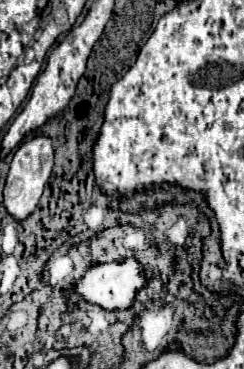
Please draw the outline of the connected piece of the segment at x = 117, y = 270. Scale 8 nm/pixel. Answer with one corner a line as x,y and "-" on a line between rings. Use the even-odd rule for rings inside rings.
122,258
122,260
116,260
116,262
90,266
90,268
80,276
80,280
74,282
72,292
78,294
80,298
84,298
88,304
96,304
96,306
100,306
100,308
104,308
104,310
120,312
120,310
132,308
134,296
136,296
142,288
146,288
146,286
148,286
148,278
146,278
146,272
144,272
142,262
138,262
136,258

